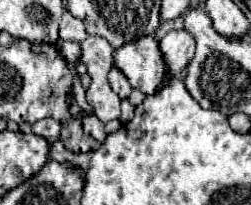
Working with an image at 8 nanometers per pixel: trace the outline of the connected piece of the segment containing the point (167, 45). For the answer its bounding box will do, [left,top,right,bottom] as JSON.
[158,29,196,79]

